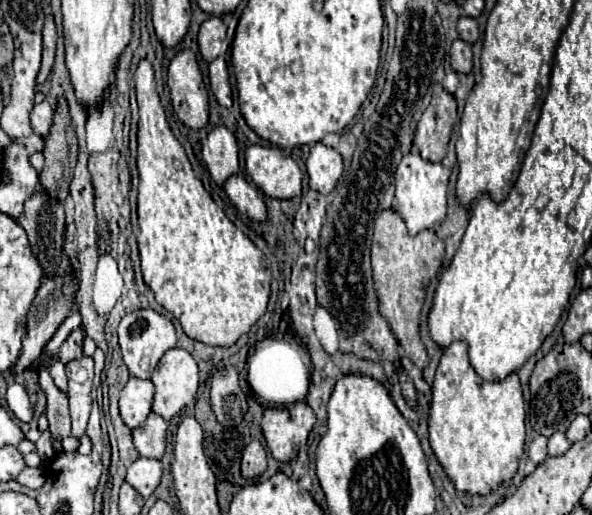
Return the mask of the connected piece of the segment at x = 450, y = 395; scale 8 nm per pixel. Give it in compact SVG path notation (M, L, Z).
M464 342L444 350L432 384L428 412L430 446L442 464L448 480L458 492L488 496L514 478L518 460L524 456L524 398L518 374L504 382L484 382L468 362Z

